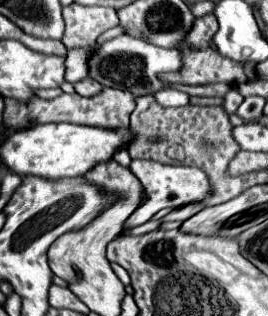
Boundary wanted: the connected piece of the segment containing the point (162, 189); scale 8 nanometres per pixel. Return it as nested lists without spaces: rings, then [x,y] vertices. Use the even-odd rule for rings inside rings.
[[[133,160],[131,162],[131,172],[143,184],[145,192],[149,194],[149,200],[147,200],[147,204],[143,204],[141,208],[137,208],[129,216],[129,220],[127,220],[125,226],[145,224],[161,208],[179,208],[179,206],[185,206],[185,204],[201,202],[211,192],[211,182],[209,182],[207,174],[201,168],[197,168],[197,166],[167,166],[167,164],[159,164],[159,162],[151,162],[151,160]]]

